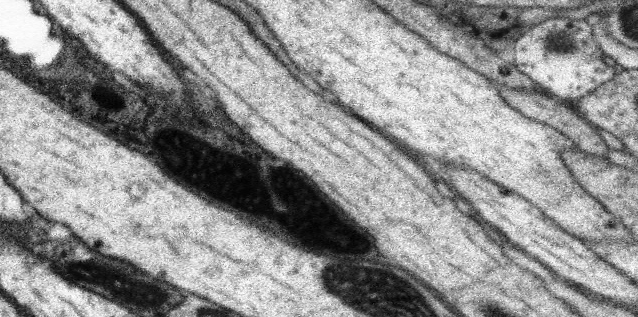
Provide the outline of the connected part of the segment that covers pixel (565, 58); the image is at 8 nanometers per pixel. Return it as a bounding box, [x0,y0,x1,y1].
[509,17,614,101]

